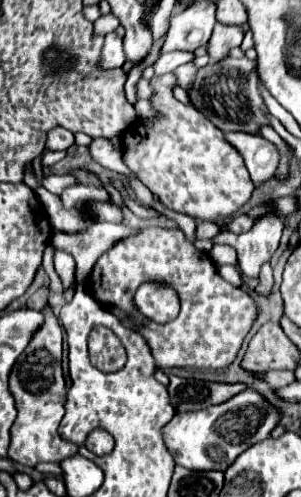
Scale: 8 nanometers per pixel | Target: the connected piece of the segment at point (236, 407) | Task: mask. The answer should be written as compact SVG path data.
M245 390L231 400L199 412L179 412L163 426L163 442L175 464L189 470L221 470L225 472L235 458L255 442L269 438L281 420L281 410L275 408L261 392Z

